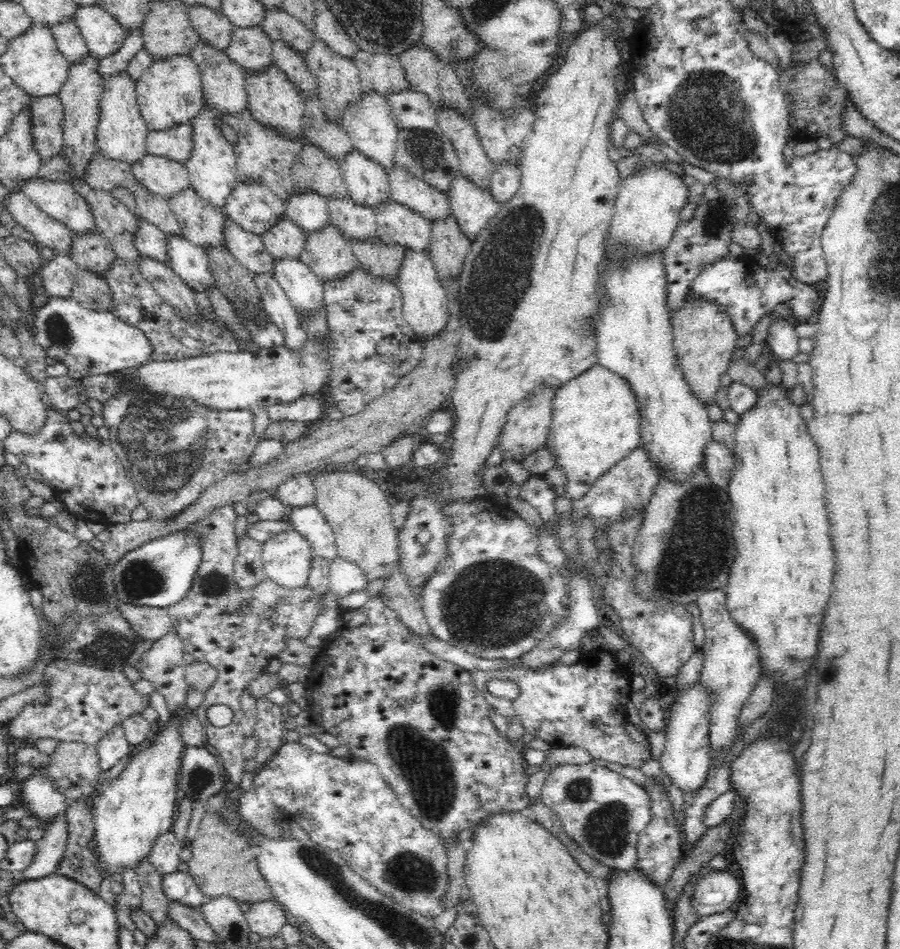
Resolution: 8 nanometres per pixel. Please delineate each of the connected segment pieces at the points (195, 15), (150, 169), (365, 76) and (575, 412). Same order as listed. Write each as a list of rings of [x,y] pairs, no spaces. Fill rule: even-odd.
[[[194,5],[188,11],[190,23],[199,35],[200,40],[209,46],[226,52],[232,42],[234,25],[224,15],[222,9],[210,9],[202,5]]]
[[[146,153],[137,160],[132,165],[132,171],[147,190],[166,200],[191,187],[185,164],[154,153]]]
[[[358,50],[352,60],[358,68],[364,94],[376,92],[388,100],[388,96],[410,89],[399,56]]]
[[[596,363],[555,392],[552,408],[546,443],[556,456],[554,464],[566,471],[565,497],[578,500],[597,478],[640,445],[640,407],[626,379]]]

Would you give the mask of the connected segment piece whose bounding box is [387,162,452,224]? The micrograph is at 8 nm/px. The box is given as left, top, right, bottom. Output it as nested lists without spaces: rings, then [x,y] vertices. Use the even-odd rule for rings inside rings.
[[[394,162],[394,168],[387,172],[394,201],[420,213],[432,224],[444,220],[451,212],[449,200],[438,188],[430,187],[425,180],[419,180],[406,168]]]

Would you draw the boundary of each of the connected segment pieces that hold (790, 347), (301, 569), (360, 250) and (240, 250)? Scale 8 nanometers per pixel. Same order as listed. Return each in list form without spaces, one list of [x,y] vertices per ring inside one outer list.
[[[774,319],[767,330],[765,342],[771,347],[779,360],[791,360],[798,354],[798,334],[794,330],[795,325],[790,319]]]
[[[292,528],[268,538],[261,558],[267,579],[286,589],[298,589],[307,584],[314,555],[308,540]]]
[[[376,237],[355,240],[353,251],[359,266],[364,267],[368,273],[396,282],[405,255],[403,246],[384,243]]]
[[[228,215],[224,222],[225,248],[227,248],[250,271],[252,276],[258,273],[270,273],[273,276],[273,258],[260,235],[249,233],[236,225]]]

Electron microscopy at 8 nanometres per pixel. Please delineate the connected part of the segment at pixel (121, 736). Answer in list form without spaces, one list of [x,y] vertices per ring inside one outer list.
[[[116,723],[112,730],[98,741],[97,749],[102,771],[112,768],[124,756],[134,754],[123,731],[122,723]]]

